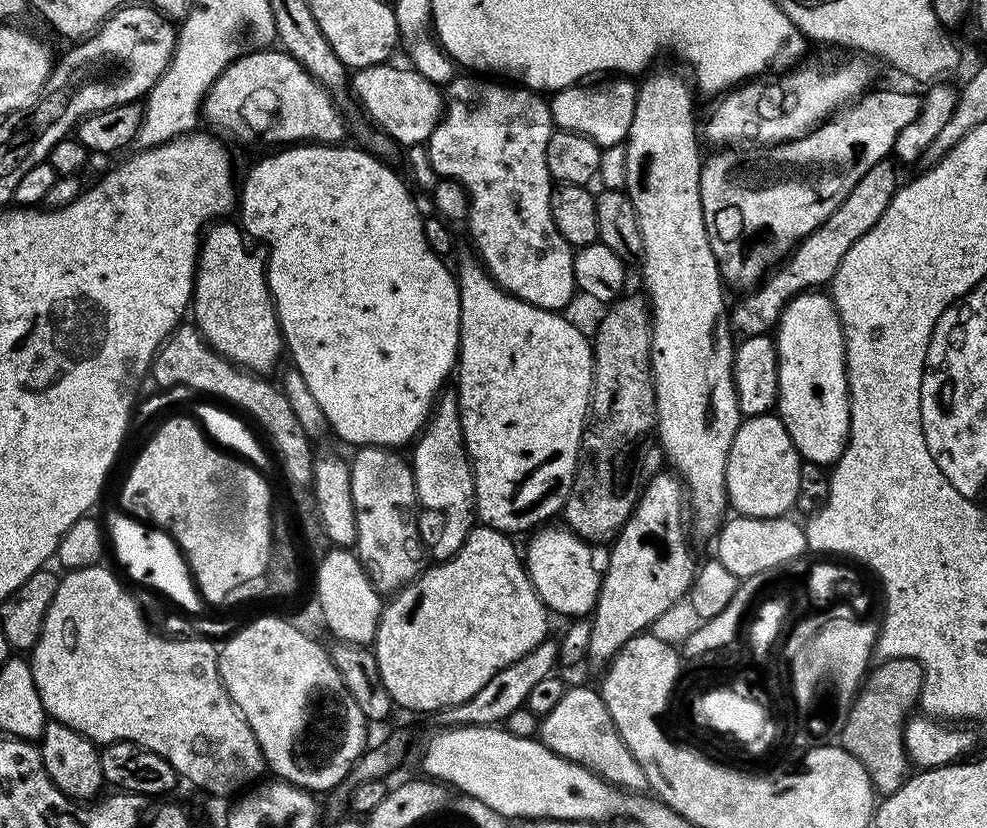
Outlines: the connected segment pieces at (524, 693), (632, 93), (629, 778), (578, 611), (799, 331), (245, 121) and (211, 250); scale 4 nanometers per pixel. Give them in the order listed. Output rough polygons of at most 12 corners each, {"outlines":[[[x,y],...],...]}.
{"outlines":[[[545,638],[474,698],[439,713],[444,726],[503,725],[557,671]],[[628,78],[561,88],[553,125],[602,150],[628,139],[637,85]],[[569,687],[538,739],[615,788],[648,779],[595,687]],[[540,526],[522,552],[549,613],[584,618],[602,579],[593,545]],[[801,292],[774,332],[778,415],[804,460],[848,445],[844,327]],[[252,51],[210,86],[229,141],[339,145],[333,93],[290,53]],[[207,225],[190,305],[225,360],[268,374],[285,351],[266,248]]]}

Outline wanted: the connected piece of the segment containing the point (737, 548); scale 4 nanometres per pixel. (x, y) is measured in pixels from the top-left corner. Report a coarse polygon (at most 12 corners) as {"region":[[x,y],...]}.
{"region":[[733,515],[715,559],[735,576],[801,559],[804,529],[787,515]]}

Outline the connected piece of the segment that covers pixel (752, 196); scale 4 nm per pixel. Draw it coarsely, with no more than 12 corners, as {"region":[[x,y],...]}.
{"region":[[921,97],[701,163],[721,277],[759,285],[889,159]]}

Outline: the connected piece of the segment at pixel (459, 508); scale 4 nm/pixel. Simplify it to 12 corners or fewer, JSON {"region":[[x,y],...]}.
{"region":[[441,395],[411,445],[421,509],[448,524],[427,533],[448,560],[474,527],[472,463],[460,405]]}

